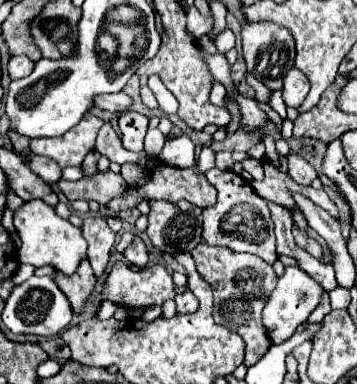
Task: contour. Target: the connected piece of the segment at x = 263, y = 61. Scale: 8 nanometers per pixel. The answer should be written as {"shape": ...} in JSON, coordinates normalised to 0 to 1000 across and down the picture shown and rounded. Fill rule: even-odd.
{"shape":[[[768,57],[689,63],[678,68],[678,130],[695,188],[706,188],[728,214],[739,214],[762,234],[790,229],[790,203],[824,172],[824,146],[829,146],[829,120],[812,78]]]}

